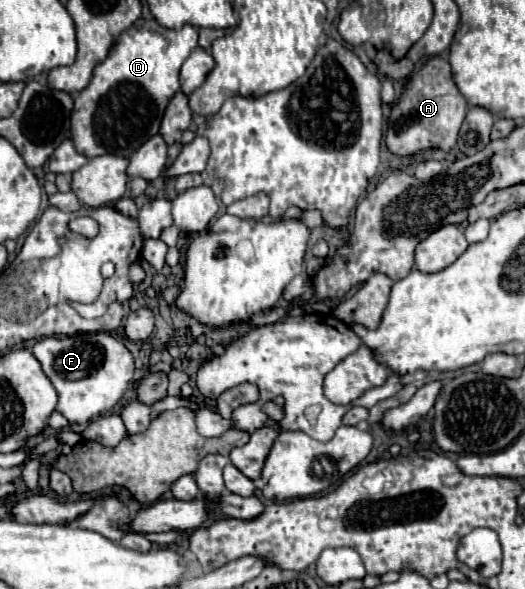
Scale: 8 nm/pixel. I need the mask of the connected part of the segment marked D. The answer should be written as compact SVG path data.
M138 19L126 29L106 59L94 67L90 83L74 99L70 113L70 139L88 159L118 155L128 159L142 143L154 137L168 101L180 89L180 67L198 45L198 31L184 25L180 31L162 29L154 19Z

